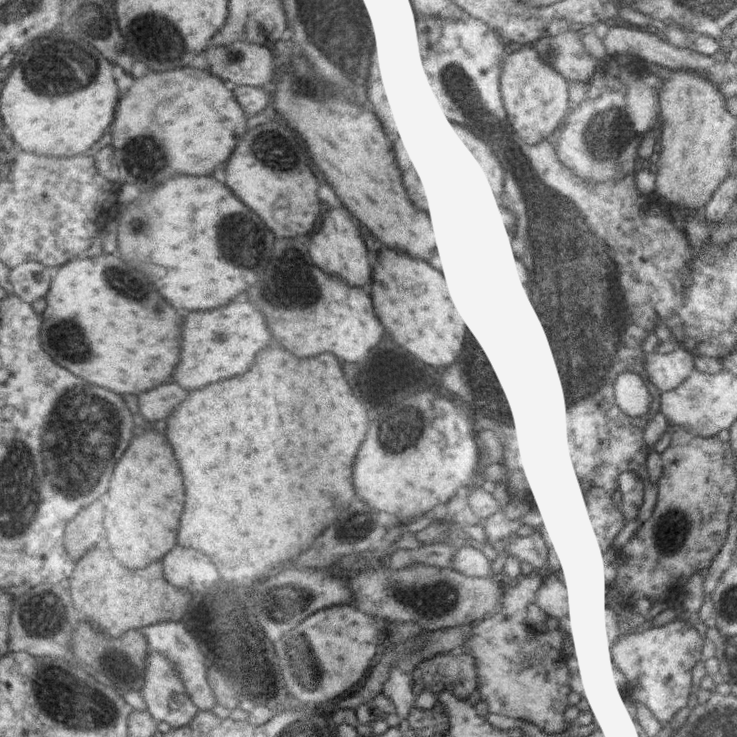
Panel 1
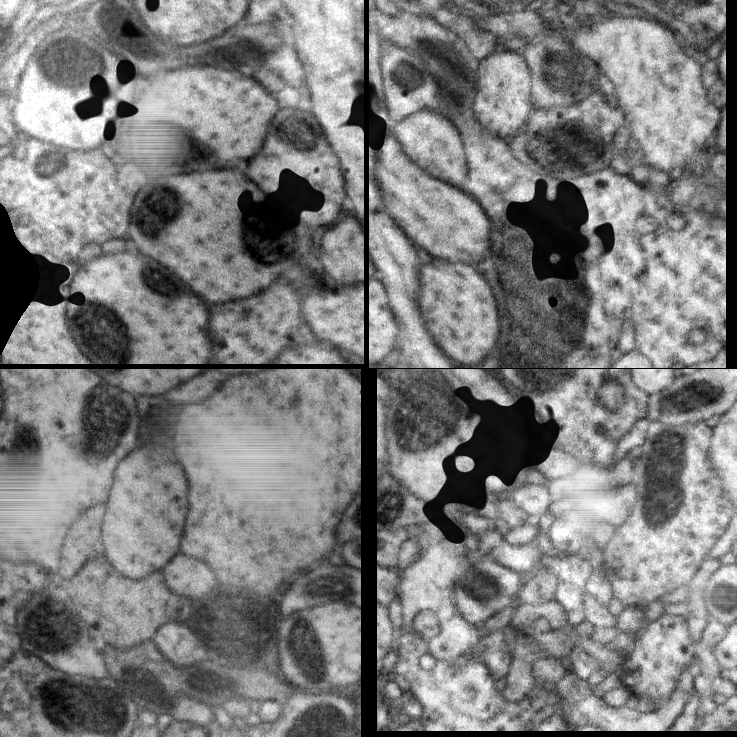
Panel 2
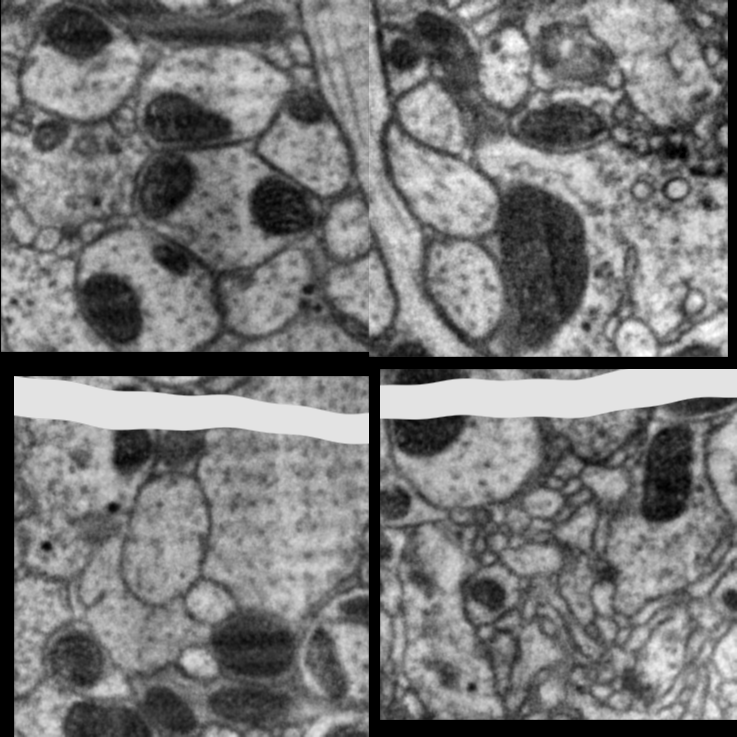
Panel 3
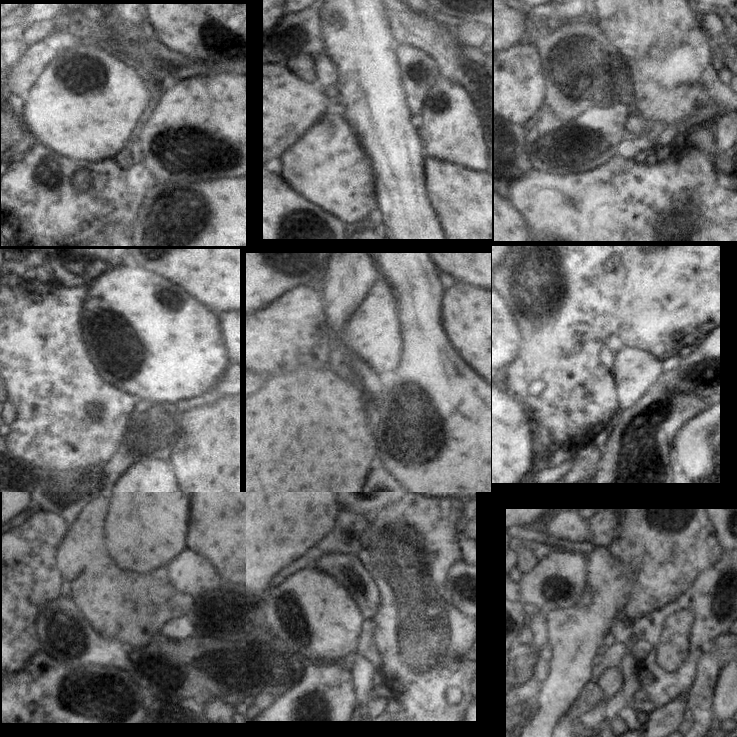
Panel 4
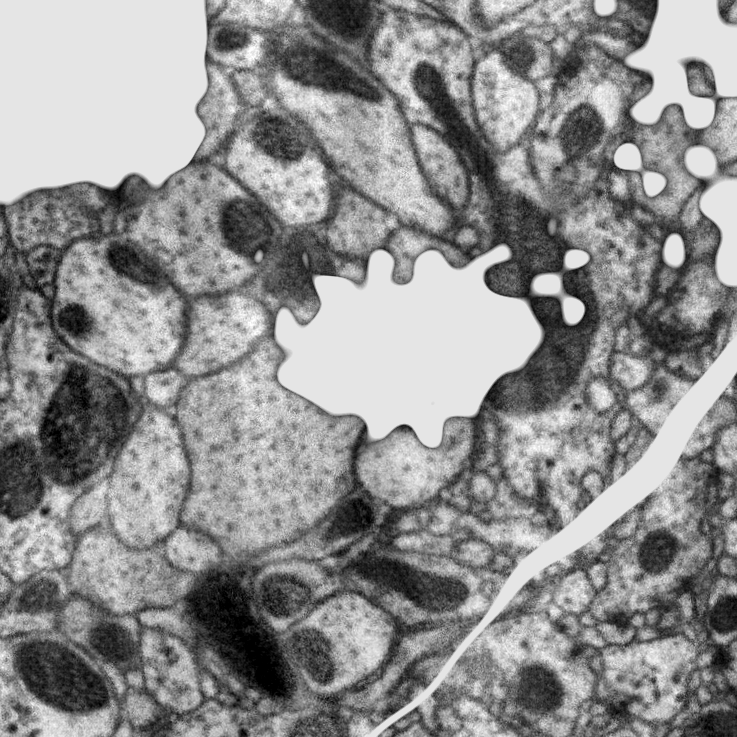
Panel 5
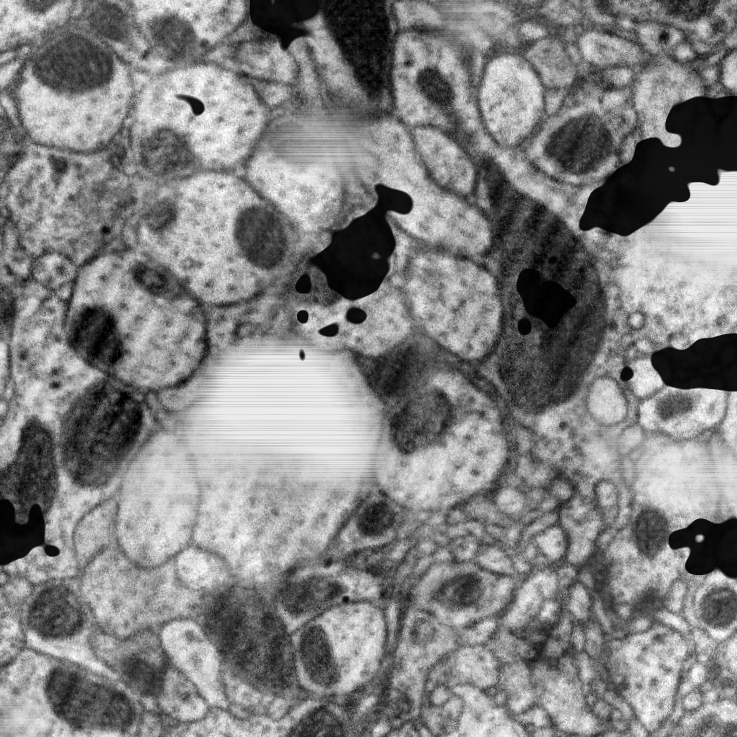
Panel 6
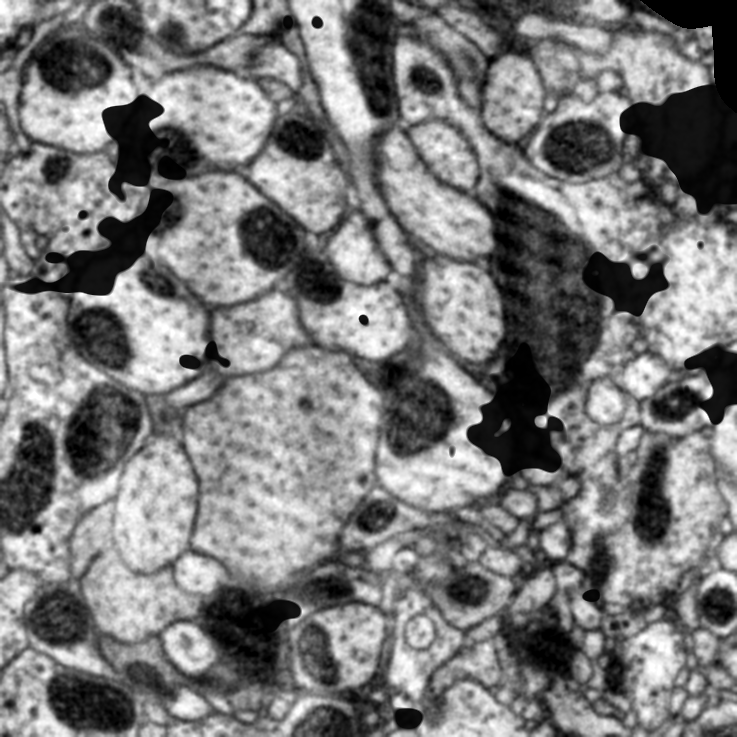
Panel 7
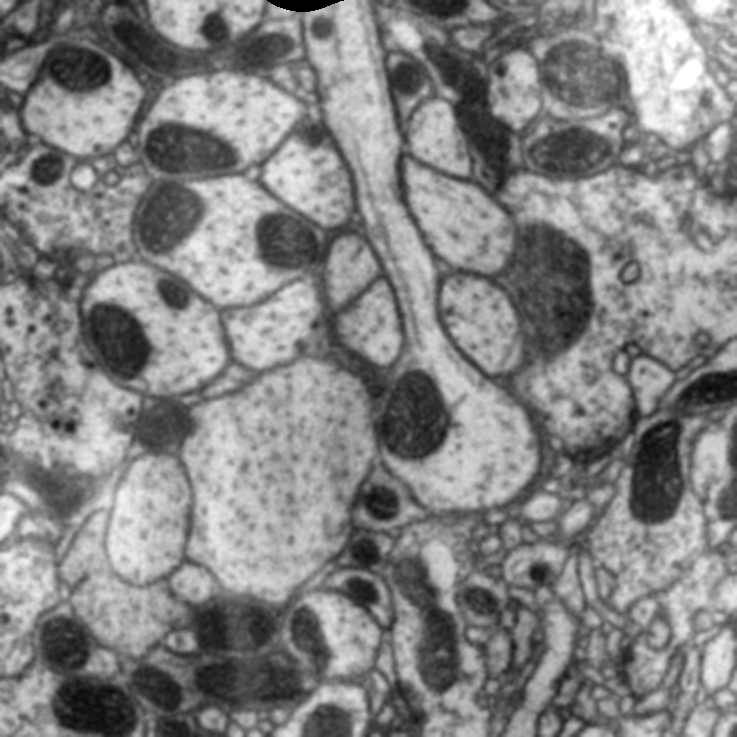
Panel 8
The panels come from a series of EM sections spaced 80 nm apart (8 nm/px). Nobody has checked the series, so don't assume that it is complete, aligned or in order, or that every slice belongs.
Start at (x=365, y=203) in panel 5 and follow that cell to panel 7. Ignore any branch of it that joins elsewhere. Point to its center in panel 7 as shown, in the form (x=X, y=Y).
(x=357, y=257)

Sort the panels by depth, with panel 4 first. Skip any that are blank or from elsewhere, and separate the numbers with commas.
4, 8, 3, 2, 7, 6, 1, 5

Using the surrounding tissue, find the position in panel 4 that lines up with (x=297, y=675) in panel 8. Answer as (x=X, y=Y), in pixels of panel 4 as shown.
(x=281, y=658)

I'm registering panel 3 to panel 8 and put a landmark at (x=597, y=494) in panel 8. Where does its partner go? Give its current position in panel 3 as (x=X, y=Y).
(x=608, y=490)

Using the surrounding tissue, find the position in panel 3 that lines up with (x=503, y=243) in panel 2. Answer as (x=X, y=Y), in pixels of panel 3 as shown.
(x=504, y=214)

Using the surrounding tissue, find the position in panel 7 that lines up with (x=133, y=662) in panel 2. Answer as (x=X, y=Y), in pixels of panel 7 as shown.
(x=141, y=662)

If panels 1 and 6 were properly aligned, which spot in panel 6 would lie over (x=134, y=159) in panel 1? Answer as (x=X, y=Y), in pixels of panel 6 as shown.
(x=151, y=154)

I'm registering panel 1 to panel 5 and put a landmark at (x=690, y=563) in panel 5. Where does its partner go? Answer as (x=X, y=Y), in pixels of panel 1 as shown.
(x=702, y=548)

